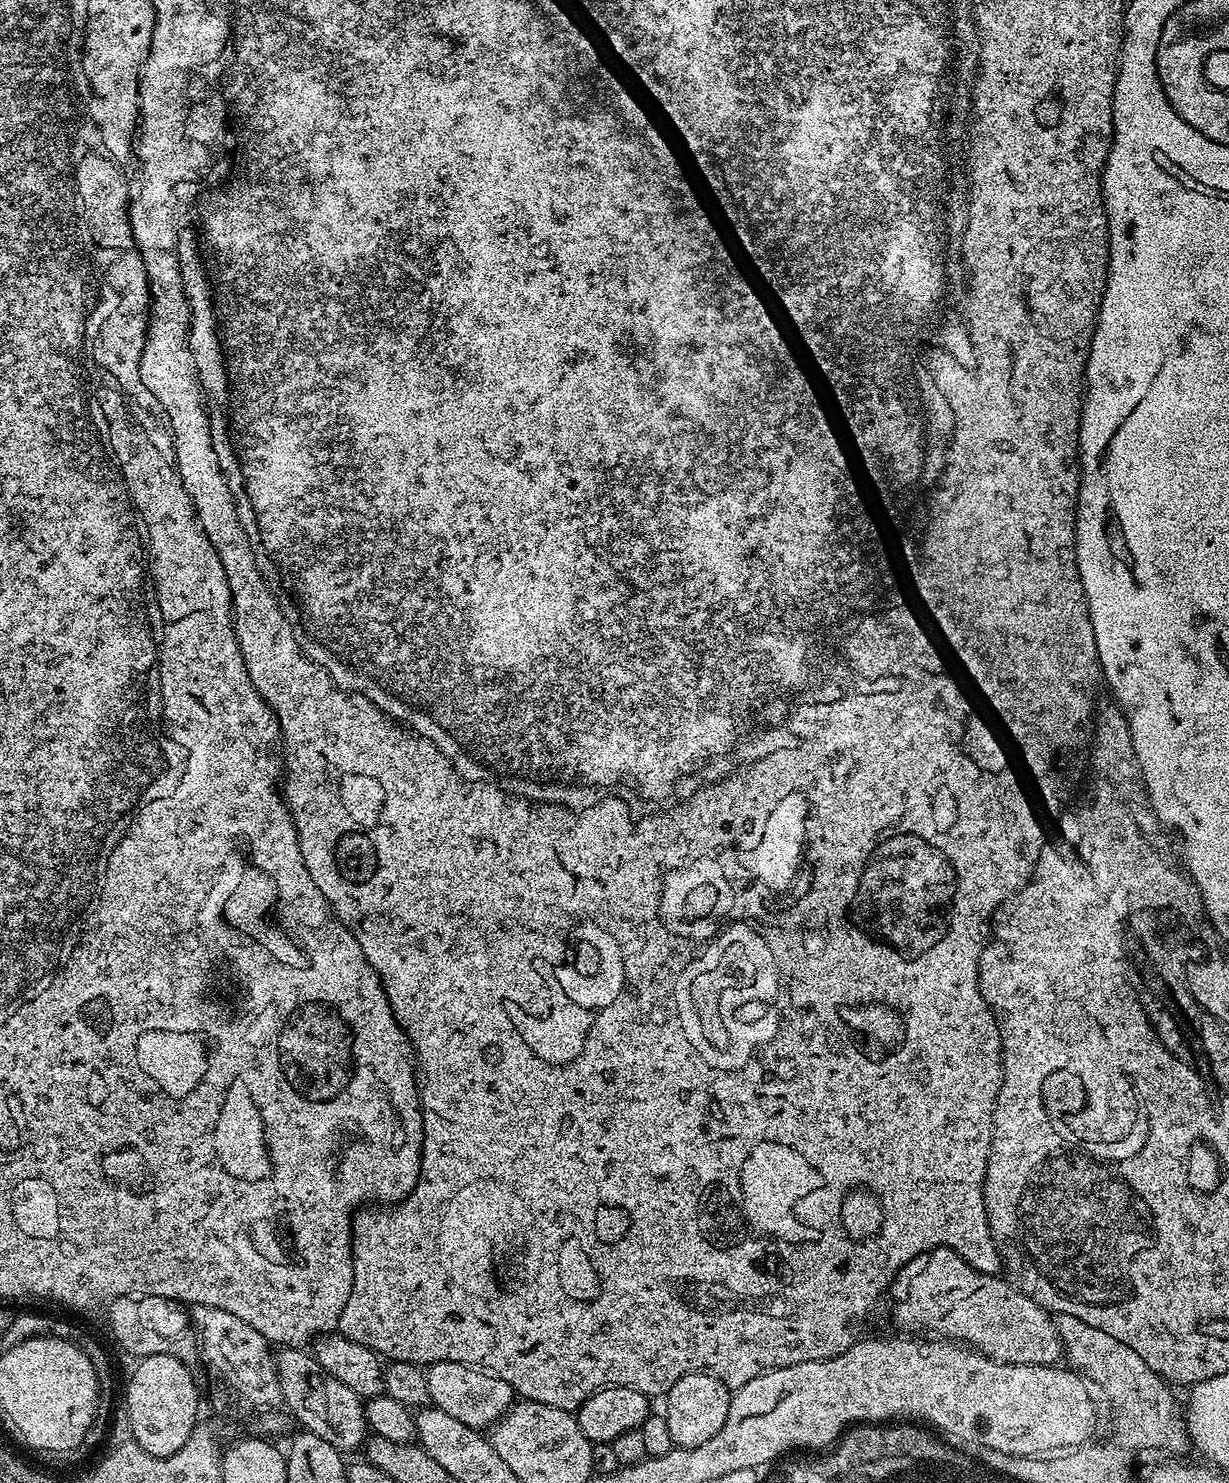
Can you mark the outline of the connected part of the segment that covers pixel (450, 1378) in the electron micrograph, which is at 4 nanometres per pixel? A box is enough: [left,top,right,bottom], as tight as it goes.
[426,1362,514,1430]

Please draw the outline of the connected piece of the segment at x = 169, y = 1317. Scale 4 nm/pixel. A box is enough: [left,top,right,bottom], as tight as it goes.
[112,1296,199,1366]

